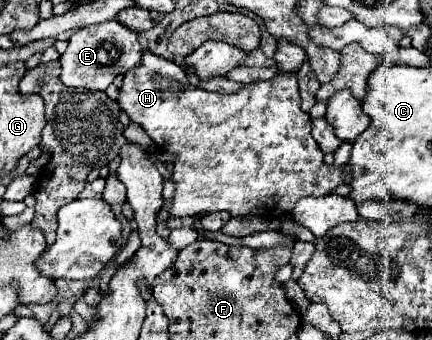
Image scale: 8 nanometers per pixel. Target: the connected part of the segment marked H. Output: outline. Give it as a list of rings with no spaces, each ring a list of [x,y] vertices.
[[[145,51],[141,65],[125,73],[117,103],[159,147],[177,155],[173,169],[175,197],[169,209],[171,217],[203,215],[211,211],[229,211],[233,217],[283,217],[291,213],[299,197],[321,197],[337,185],[351,181],[349,165],[335,167],[323,163],[323,153],[311,135],[311,117],[299,107],[295,75],[281,73],[269,81],[243,85],[235,95],[219,95],[193,87],[183,67]]]

